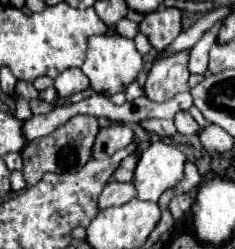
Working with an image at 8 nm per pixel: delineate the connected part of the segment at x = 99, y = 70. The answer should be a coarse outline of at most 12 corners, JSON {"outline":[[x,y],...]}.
{"outline":[[109,27],[89,39],[81,71],[105,97],[143,67],[135,43]]}

